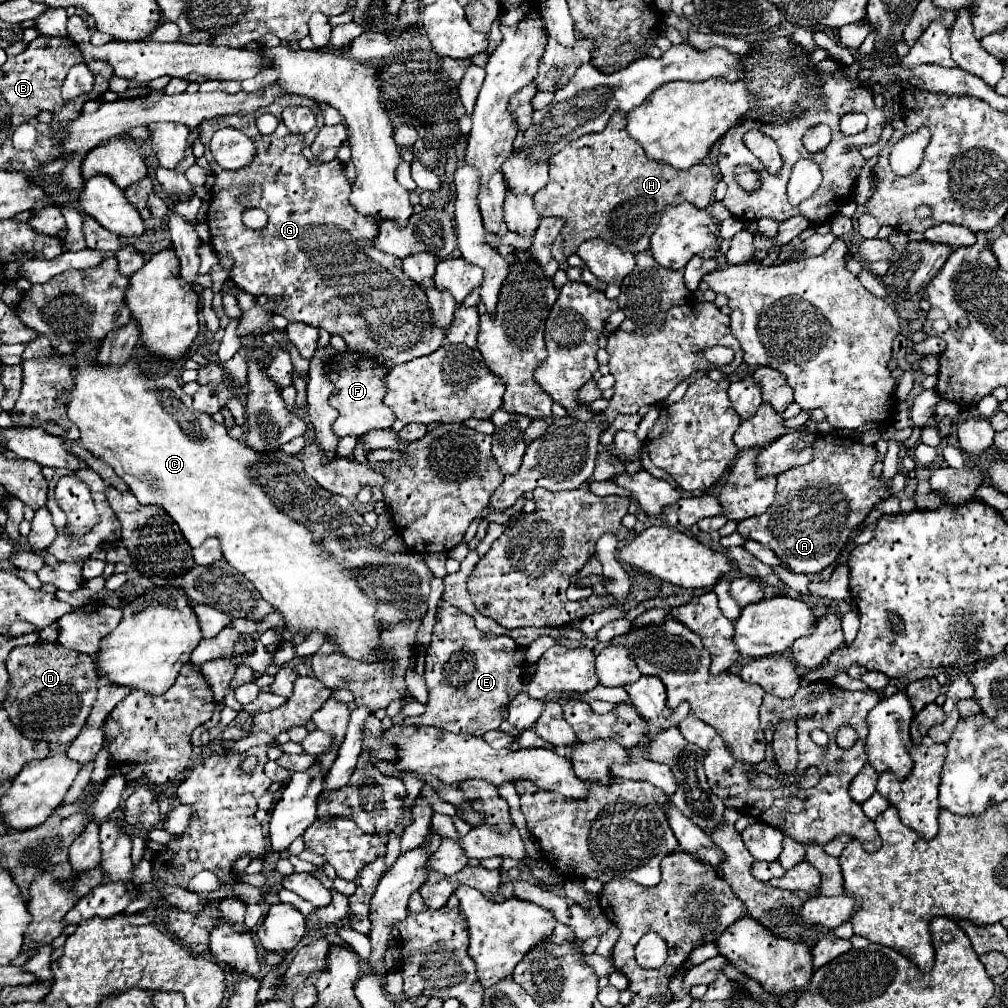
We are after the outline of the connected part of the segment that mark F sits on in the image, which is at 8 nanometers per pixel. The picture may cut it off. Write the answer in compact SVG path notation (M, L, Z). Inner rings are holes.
M363 355L363 367L361 365L341 367L335 363L329 365L329 377L335 383L335 391L331 395L331 407L339 411L339 417L333 423L333 433L337 437L345 437L345 435L359 437L367 431L387 429L393 425L395 421L393 411L383 405L383 395L385 395L383 375L387 375L387 371L379 369L379 363L373 363L373 359L367 359L367 355Z

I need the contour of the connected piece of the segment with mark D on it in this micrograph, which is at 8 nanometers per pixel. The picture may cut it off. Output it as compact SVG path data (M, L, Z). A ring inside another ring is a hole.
M37 641L35 645L15 647L7 659L7 671L9 671L9 693L3 701L3 709L9 713L9 719L13 721L13 725L23 735L35 741L47 741L51 745L69 745L83 729L97 695L99 677L91 655L67 649L59 643Z

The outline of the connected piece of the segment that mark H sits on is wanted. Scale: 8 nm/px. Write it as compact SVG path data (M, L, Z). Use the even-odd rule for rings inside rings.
M615 111L601 133L587 133L579 139L573 139L571 143L567 143L565 149L549 159L549 181L535 193L533 199L541 217L561 217L567 221L553 243L553 257L559 263L565 263L567 257L573 255L583 241L595 237L605 239L631 253L649 249L649 237L659 223L663 207L689 201L699 209L707 209L713 195L713 185L715 179L707 165L699 163L687 171L679 171L667 163L649 159L645 149L625 131L625 115L621 111Z

